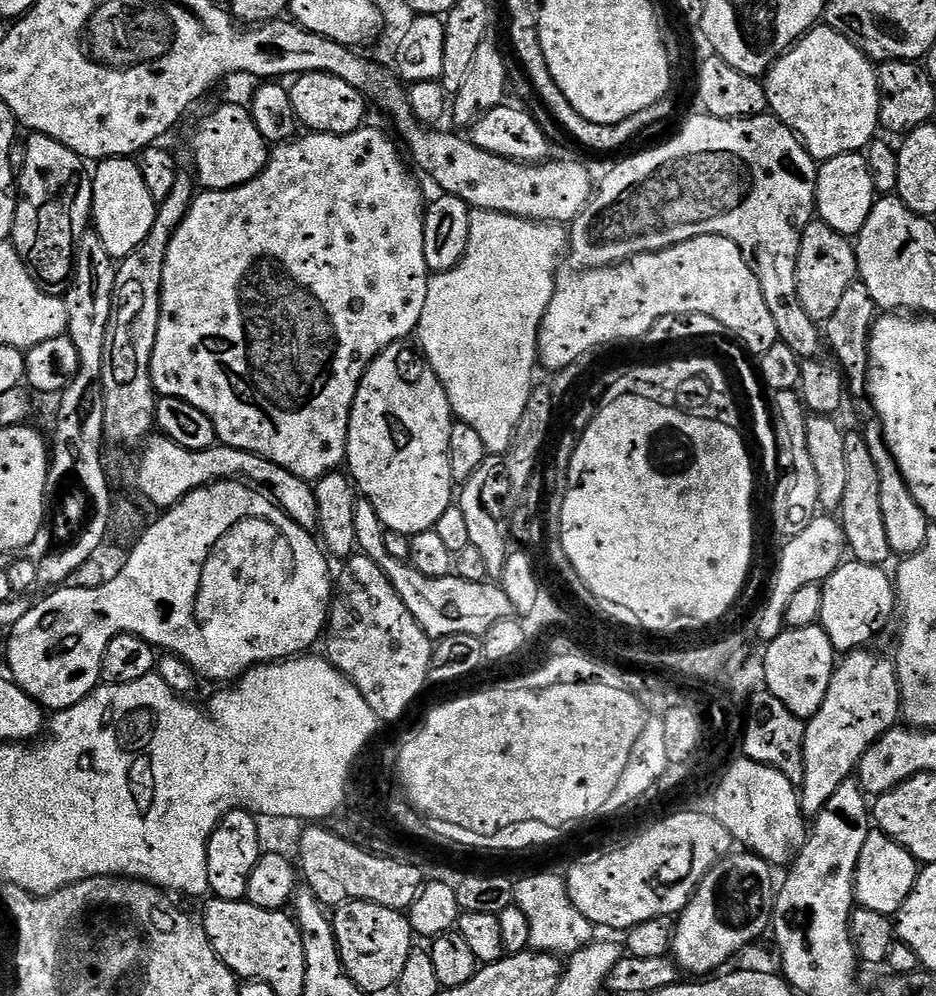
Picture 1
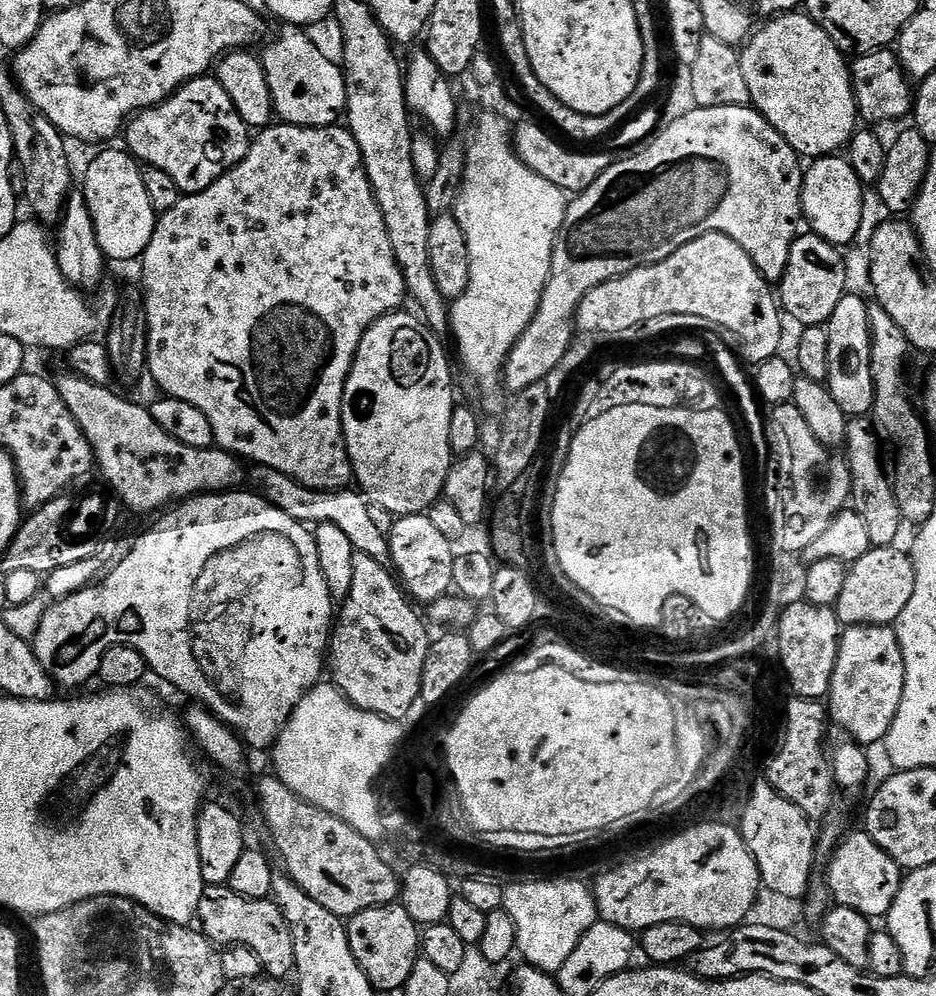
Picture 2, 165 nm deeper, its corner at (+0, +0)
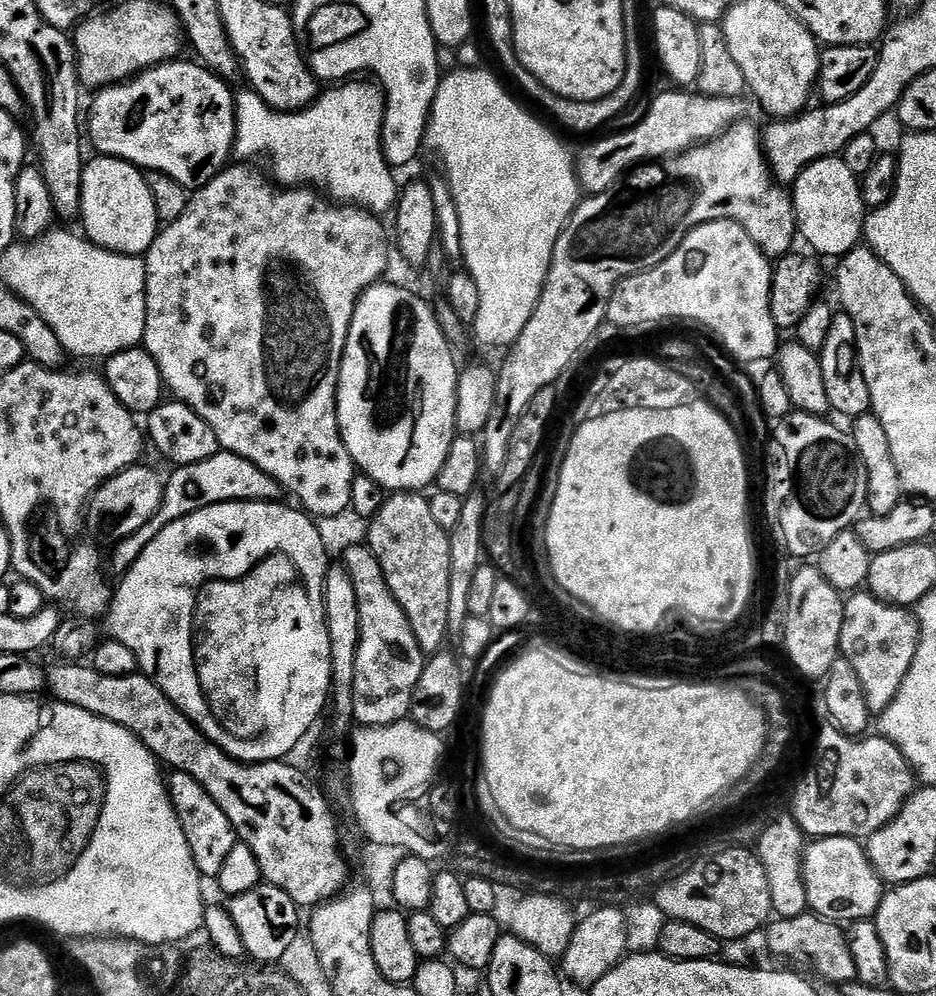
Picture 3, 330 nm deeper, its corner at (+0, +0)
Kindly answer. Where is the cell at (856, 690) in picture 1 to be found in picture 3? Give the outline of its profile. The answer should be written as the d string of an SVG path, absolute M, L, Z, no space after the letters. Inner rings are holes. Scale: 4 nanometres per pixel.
M867 590L857 591L845 599L840 656L854 666L873 714L886 711L896 701L898 690L914 662L919 640L920 624L907 607L887 604Z

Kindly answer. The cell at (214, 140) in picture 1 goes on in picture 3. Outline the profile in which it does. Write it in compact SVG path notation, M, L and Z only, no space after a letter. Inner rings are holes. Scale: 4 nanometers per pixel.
M169 62L160 64L156 68L150 68L147 72L140 73L139 76L119 84L112 85L111 88L102 88L95 93L96 101L92 104L92 121L87 121L86 128L92 131L92 140L96 143L96 152L101 156L116 156L119 160L129 160L131 164L135 164L141 170L148 172L161 172L170 178L174 178L174 182L178 182L189 190L204 188L208 183L217 176L219 172L223 172L229 163L228 155L231 157L234 152L236 143L236 101L234 92L231 92L229 85L225 83L216 73L208 71L207 68L199 63L180 64L181 62Z

